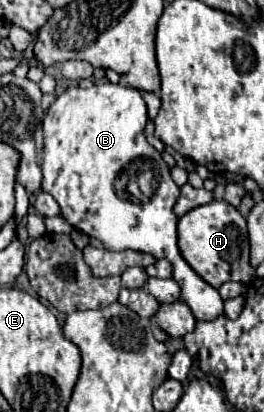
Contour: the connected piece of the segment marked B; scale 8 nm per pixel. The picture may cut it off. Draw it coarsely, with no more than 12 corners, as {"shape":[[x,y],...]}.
{"shape":[[109,81],[43,119],[43,185],[109,251],[167,259],[197,321],[223,299],[177,247],[181,189],[147,105]]}

